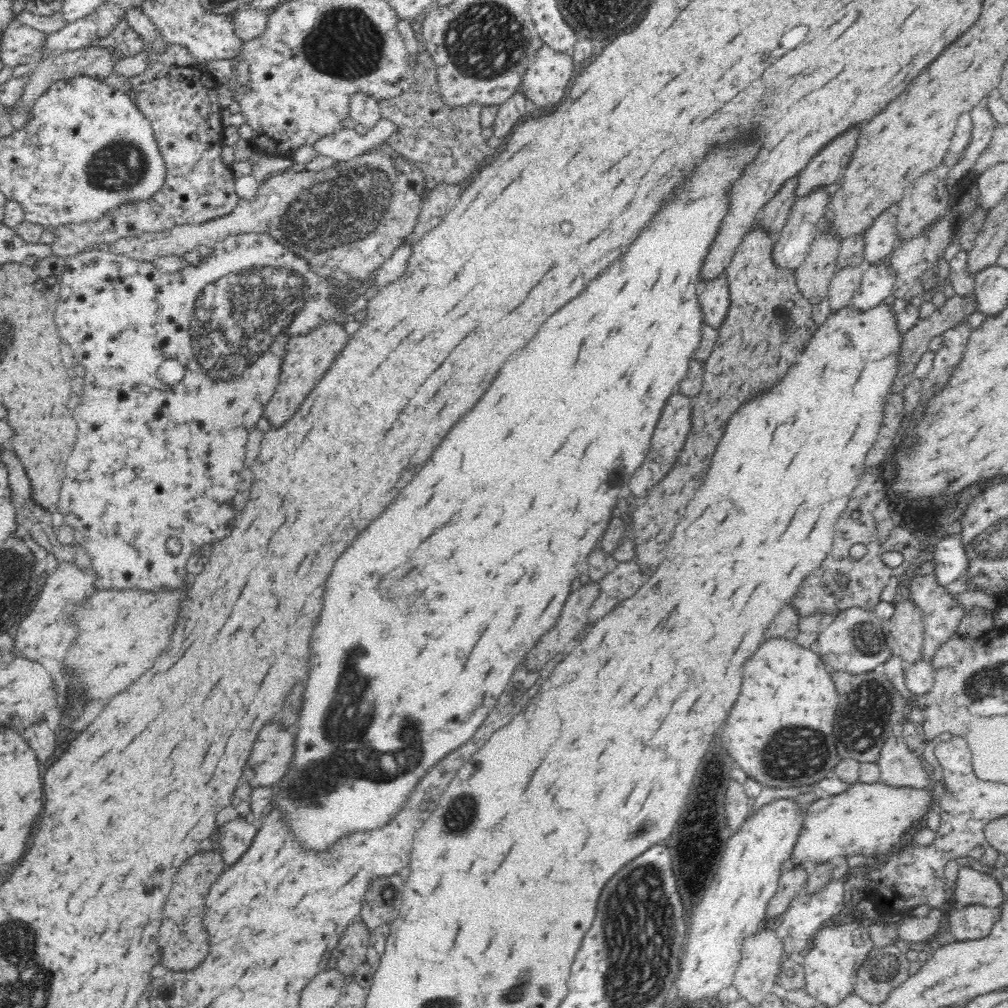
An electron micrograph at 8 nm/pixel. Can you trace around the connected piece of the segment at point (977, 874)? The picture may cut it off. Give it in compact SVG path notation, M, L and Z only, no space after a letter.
M959 864L955 876L957 886L954 896L958 904L1001 906L1005 895L1002 893L1000 883L991 875L984 873L984 869L973 864Z

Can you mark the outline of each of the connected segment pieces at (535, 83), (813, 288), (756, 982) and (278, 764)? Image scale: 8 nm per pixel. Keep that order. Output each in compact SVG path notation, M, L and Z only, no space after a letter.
M542 45L529 60L519 92L530 108L534 108L532 104L538 108L550 108L564 98L572 74L574 62L570 54L561 54Z
M820 234L812 242L810 254L795 269L795 283L802 296L810 302L816 298L824 298L828 292L828 284L836 270L836 256L840 250L840 242L832 238L834 234Z
M766 924L743 942L734 986L748 1002L762 1002L764 996L770 994L774 982L778 982L776 976L780 970L783 945L775 934L773 924Z
M278 724L262 728L244 770L244 778L252 788L270 787L285 776L294 758L294 738L293 728L286 732Z

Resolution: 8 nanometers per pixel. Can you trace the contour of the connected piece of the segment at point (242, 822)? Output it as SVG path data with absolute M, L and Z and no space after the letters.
M245 817L224 824L220 828L220 852L224 864L236 864L238 858L250 848L256 833L256 828L250 825Z

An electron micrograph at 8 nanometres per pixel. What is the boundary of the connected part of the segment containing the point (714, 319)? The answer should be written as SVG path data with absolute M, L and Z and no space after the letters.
M720 276L720 278L714 278L706 284L700 284L696 294L698 294L702 314L704 314L704 322L708 326L718 328L724 322L726 312L728 312L728 284L726 284L726 278Z

